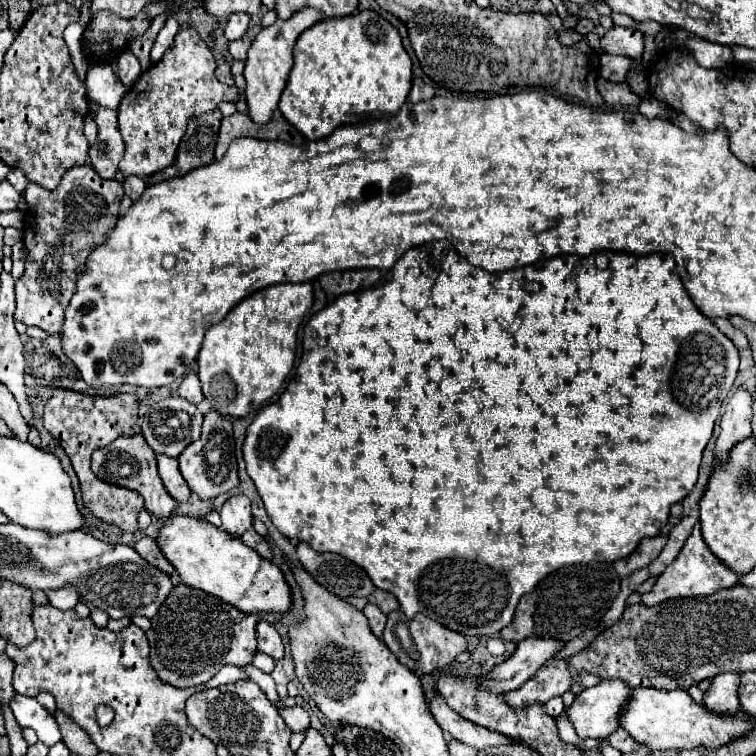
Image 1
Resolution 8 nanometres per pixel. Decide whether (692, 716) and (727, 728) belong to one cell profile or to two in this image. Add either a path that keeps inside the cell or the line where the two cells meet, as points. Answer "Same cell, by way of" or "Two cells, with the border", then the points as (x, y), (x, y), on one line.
Same cell, by way of (717, 724)

